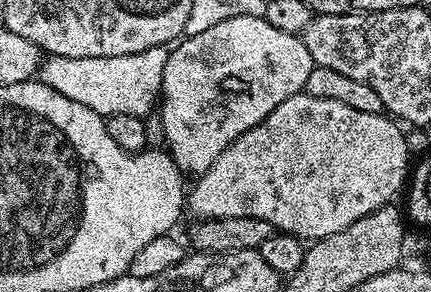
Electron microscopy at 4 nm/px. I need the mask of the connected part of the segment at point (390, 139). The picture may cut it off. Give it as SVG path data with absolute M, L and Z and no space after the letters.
M305 91L297 93L294 97L284 99L276 111L268 114L259 125L252 127L252 131L244 131L240 139L236 139L197 178L194 190L188 193L188 209L195 214L195 218L207 221L208 219L240 219L241 217L251 217L252 219L264 219L264 223L272 223L275 230L280 233L290 233L293 237L305 239L313 243L319 241L321 237L336 235L336 231L344 231L344 227L352 227L356 219L364 219L364 215L372 215L380 207L391 204L395 200L394 196L398 192L403 192L408 181L408 170L412 165L412 154L406 145L406 133L403 126L397 120L391 119L382 113L369 113L368 111L356 111L356 107L347 107L344 103L336 103L336 99L316 99L311 93Z

